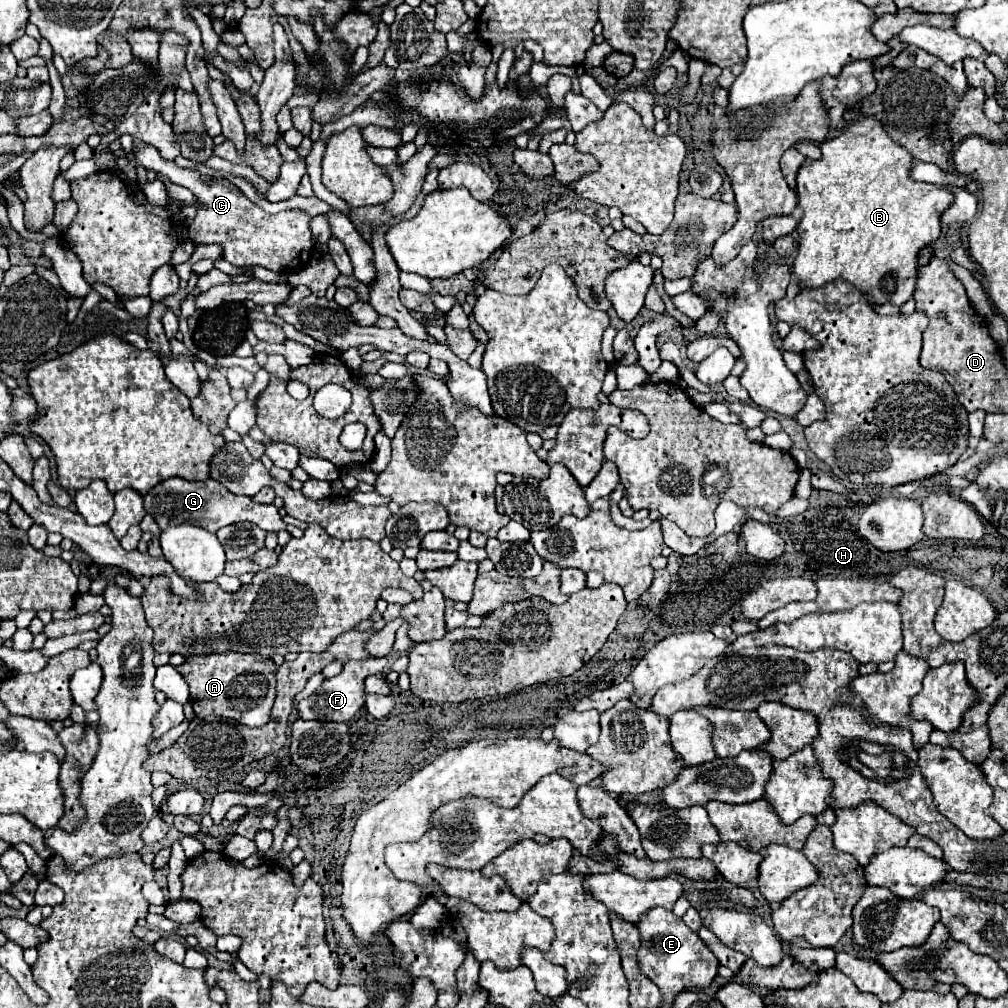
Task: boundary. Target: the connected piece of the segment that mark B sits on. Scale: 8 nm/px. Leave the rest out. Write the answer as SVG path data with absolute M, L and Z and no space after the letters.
M851 107L849 109L849 121L851 125L845 127L841 131L839 137L835 139L827 139L819 145L821 149L821 159L813 161L813 159L807 159L803 165L801 165L801 171L797 175L797 197L799 197L799 205L803 209L803 217L797 225L797 233L801 237L799 241L799 251L797 251L797 259L795 259L795 275L797 275L797 281L801 287L821 287L829 281L835 281L835 279L843 279L851 285L855 285L859 291L863 291L863 295L869 299L869 301L875 301L875 303L887 303L887 301L893 301L895 305L903 305L911 295L913 295L913 289L915 289L915 275L917 275L917 255L919 251L935 241L939 235L941 235L941 213L953 203L953 193L945 187L937 187L937 185L929 185L929 183L919 183L919 181L913 181L909 171L911 171L911 165L913 165L913 155L909 151L905 151L899 143L895 143L889 133L881 127L881 123L877 123L877 119L873 117L865 117L861 115L859 107Z

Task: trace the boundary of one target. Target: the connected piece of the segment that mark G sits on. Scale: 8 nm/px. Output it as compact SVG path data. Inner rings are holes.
M173 477L167 481L161 481L155 485L149 493L143 495L147 513L157 521L161 529L169 525L181 525L181 523L193 523L201 525L203 529L215 533L225 525L233 525L239 521L249 521L261 527L263 531L283 531L287 525L283 523L279 511L275 505L261 505L245 495L233 495L229 493L219 481L207 479L207 481L185 481L181 477Z

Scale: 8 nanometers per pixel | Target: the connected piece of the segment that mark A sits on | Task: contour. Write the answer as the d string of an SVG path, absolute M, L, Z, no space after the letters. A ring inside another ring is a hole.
M213 653L201 657L189 657L177 667L189 685L189 701L199 719L217 715L233 719L247 727L261 727L269 721L275 701L275 671L277 665L271 659L255 659L247 653Z

